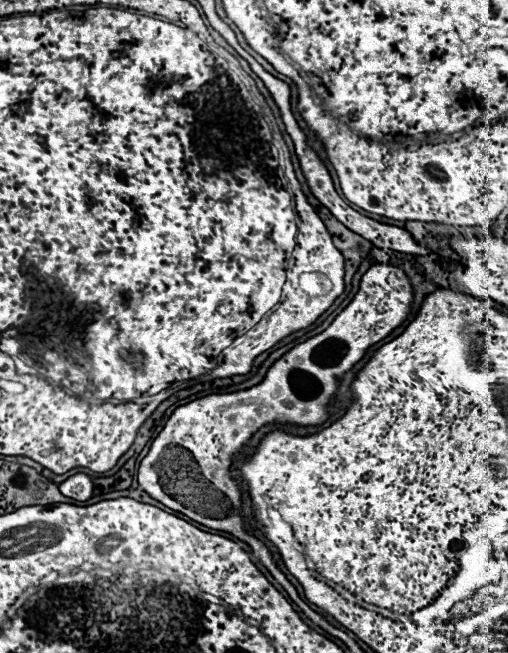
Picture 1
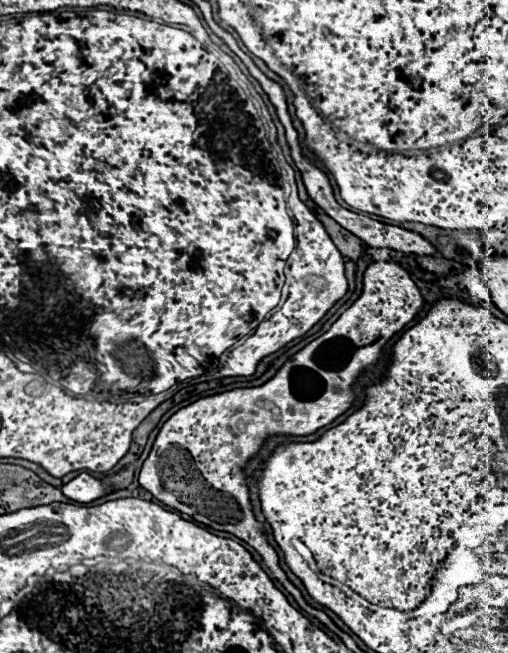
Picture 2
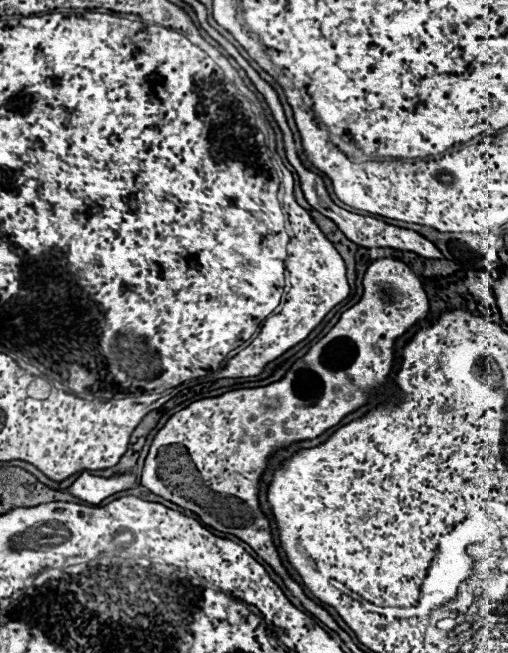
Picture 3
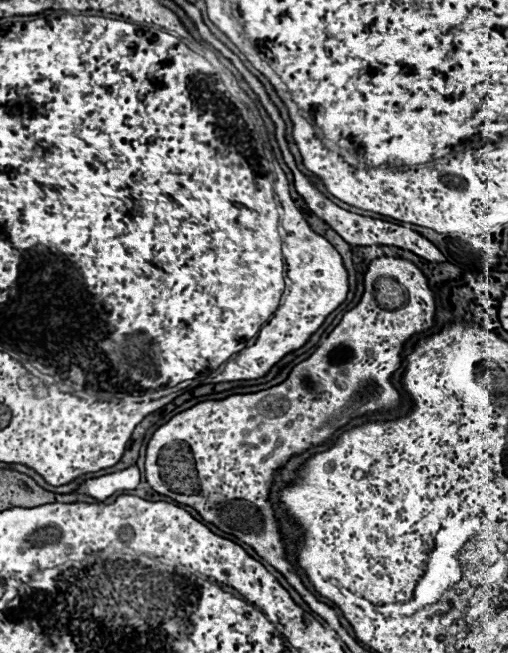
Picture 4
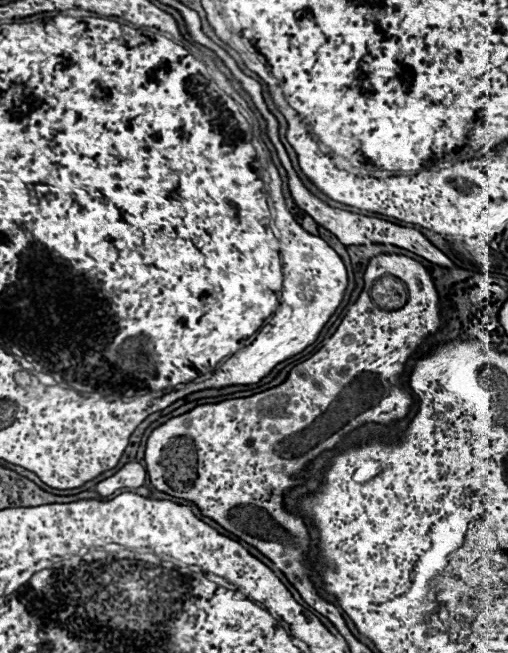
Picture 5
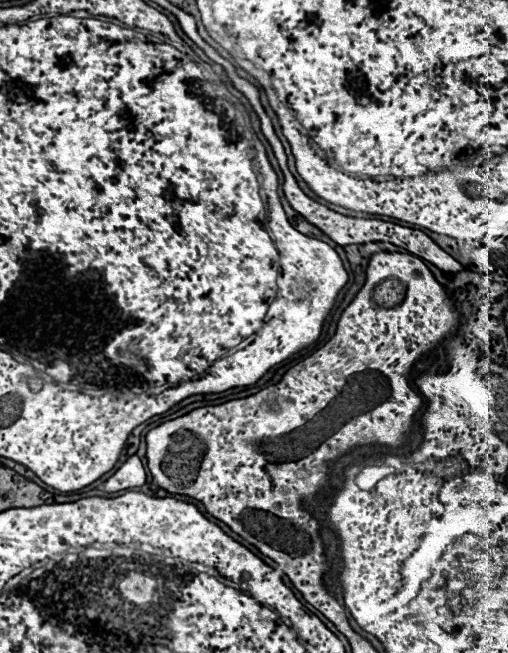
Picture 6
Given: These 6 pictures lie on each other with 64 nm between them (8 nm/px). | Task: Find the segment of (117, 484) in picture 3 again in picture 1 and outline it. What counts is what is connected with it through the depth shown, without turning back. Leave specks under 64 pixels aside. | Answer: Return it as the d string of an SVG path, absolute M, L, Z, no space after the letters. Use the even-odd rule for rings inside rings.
M76 474L76 476L70 476L68 480L64 480L60 484L60 492L68 498L74 498L74 500L90 500L94 494L94 482L90 476L86 474Z

